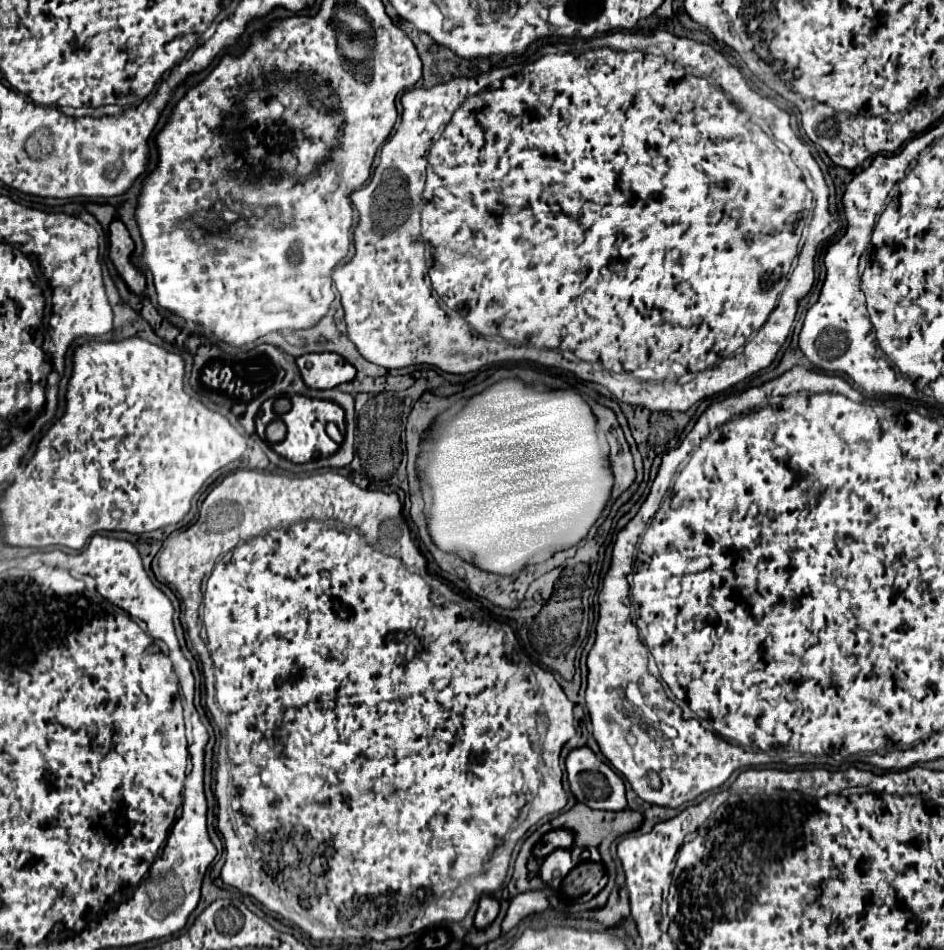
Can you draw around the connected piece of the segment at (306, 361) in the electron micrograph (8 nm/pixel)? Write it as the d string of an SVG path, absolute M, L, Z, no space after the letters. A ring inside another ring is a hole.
M303 354L297 358L297 366L305 384L317 390L329 390L343 382L351 382L357 376L357 370L339 354Z

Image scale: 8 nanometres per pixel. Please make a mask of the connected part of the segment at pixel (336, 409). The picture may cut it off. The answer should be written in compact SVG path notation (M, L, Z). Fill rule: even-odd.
M299 394L291 396L291 402L293 402L293 408L283 416L283 422L287 424L287 436L285 436L283 442L273 444L273 450L279 456L283 456L283 458L287 458L295 464L305 464L313 458L325 458L325 456L335 454L339 450L339 444L335 444L327 436L325 428L327 428L329 422L333 422L333 424L339 426L341 432L345 432L345 412L343 412L343 408L335 402L329 402L329 400L313 400L313 398L299 396Z

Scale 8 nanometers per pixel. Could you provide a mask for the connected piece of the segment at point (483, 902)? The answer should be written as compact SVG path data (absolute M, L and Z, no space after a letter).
M483 896L479 900L479 908L477 908L477 914L475 914L475 926L477 928L485 928L489 926L499 914L499 902L497 898L493 896Z

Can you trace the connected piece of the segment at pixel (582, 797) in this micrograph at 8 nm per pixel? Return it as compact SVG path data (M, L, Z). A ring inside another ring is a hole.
M589 746L577 748L567 756L567 774L569 774L569 786L575 798L583 804L587 804L593 810L625 810L627 798L625 798L625 784L623 778L613 772L605 762L601 762Z

